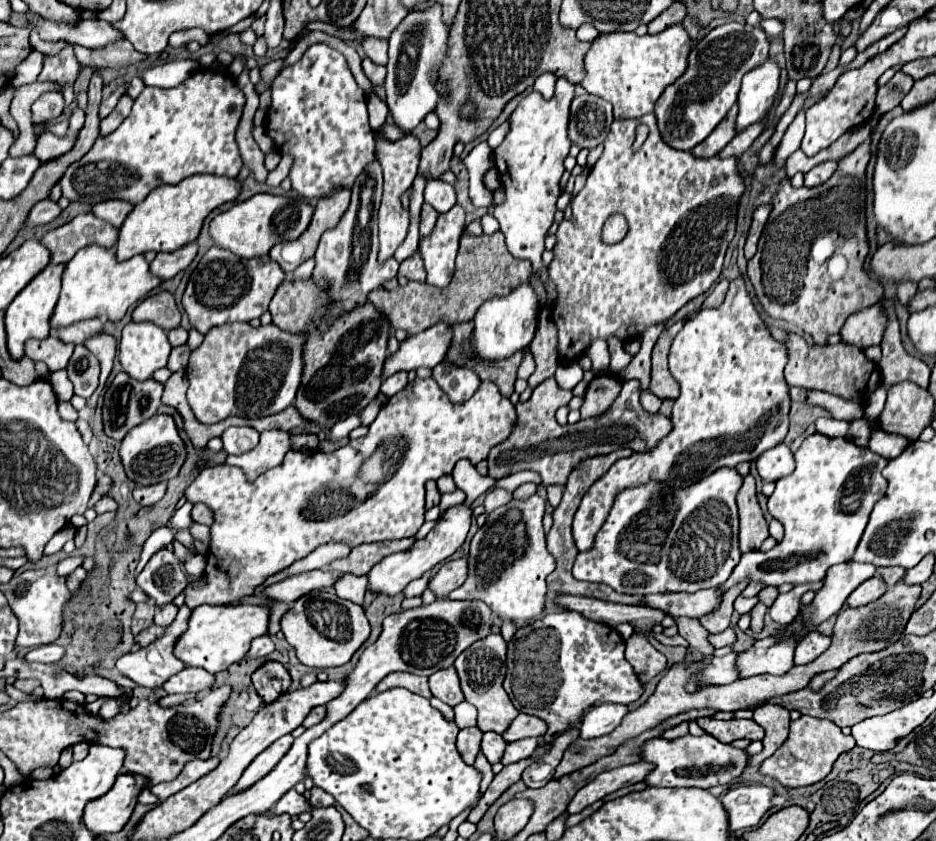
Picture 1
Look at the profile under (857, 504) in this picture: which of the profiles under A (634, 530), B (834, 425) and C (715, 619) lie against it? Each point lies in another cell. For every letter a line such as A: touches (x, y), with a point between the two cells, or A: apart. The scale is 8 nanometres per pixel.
A: touches (731, 571)
B: touches (828, 435)
C: touches (736, 585)

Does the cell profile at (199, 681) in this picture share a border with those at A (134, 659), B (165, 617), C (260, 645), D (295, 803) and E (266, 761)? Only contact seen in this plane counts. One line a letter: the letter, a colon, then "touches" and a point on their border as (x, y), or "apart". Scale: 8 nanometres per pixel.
A: touches (172, 676)
B: apart
C: apart
D: apart
E: apart

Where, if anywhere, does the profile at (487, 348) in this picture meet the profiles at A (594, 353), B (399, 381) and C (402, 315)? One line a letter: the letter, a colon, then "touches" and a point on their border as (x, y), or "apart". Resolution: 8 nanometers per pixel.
A: apart
B: apart
C: touches (498, 296)

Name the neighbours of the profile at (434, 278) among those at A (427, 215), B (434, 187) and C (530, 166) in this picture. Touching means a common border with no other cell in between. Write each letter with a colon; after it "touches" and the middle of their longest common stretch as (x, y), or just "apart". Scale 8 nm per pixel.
A: touches (432, 228)
B: touches (449, 209)
C: apart

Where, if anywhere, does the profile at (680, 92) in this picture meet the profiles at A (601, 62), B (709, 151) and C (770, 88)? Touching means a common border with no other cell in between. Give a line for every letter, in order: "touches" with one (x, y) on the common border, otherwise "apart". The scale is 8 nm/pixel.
A: touches (674, 80)
B: touches (713, 129)
C: touches (745, 75)

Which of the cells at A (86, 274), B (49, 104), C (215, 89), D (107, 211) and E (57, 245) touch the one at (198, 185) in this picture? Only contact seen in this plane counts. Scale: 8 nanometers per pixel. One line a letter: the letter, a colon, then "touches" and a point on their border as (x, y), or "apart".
A: touches (125, 259)
B: apart
C: touches (183, 179)
D: touches (126, 216)
E: touches (117, 237)

